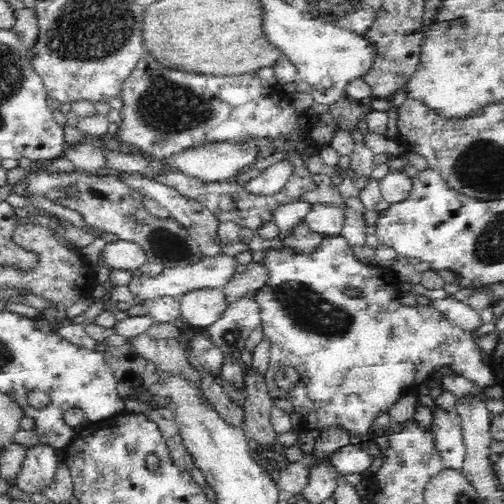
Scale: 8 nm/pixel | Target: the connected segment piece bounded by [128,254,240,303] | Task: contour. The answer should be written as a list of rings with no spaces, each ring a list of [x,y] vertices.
[[[221,254],[214,257],[202,257],[196,264],[186,266],[186,268],[165,268],[162,274],[156,277],[139,275],[132,277],[128,285],[132,295],[149,303],[162,297],[182,298],[186,294],[194,293],[198,290],[216,289],[224,291],[230,282],[237,276],[236,268],[240,262],[234,255]]]

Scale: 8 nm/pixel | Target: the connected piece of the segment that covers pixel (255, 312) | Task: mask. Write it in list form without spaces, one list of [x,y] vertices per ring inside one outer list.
[[[256,297],[239,298],[231,302],[222,318],[205,333],[220,350],[233,353],[246,346],[249,334],[261,324],[262,309]]]

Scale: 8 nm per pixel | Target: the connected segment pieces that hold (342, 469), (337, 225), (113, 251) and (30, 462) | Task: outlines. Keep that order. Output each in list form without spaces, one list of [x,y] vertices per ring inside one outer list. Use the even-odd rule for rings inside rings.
[[[356,439],[352,443],[342,446],[329,456],[330,463],[338,473],[363,474],[372,464],[372,458],[362,440]]]
[[[315,204],[302,223],[312,232],[325,237],[340,236],[345,220],[345,209],[332,204]]]
[[[117,239],[103,249],[101,263],[116,270],[138,270],[149,262],[146,251],[137,243]]]
[[[44,443],[29,446],[22,470],[12,483],[29,494],[34,491],[43,492],[54,480],[57,466],[58,454],[53,446]]]

